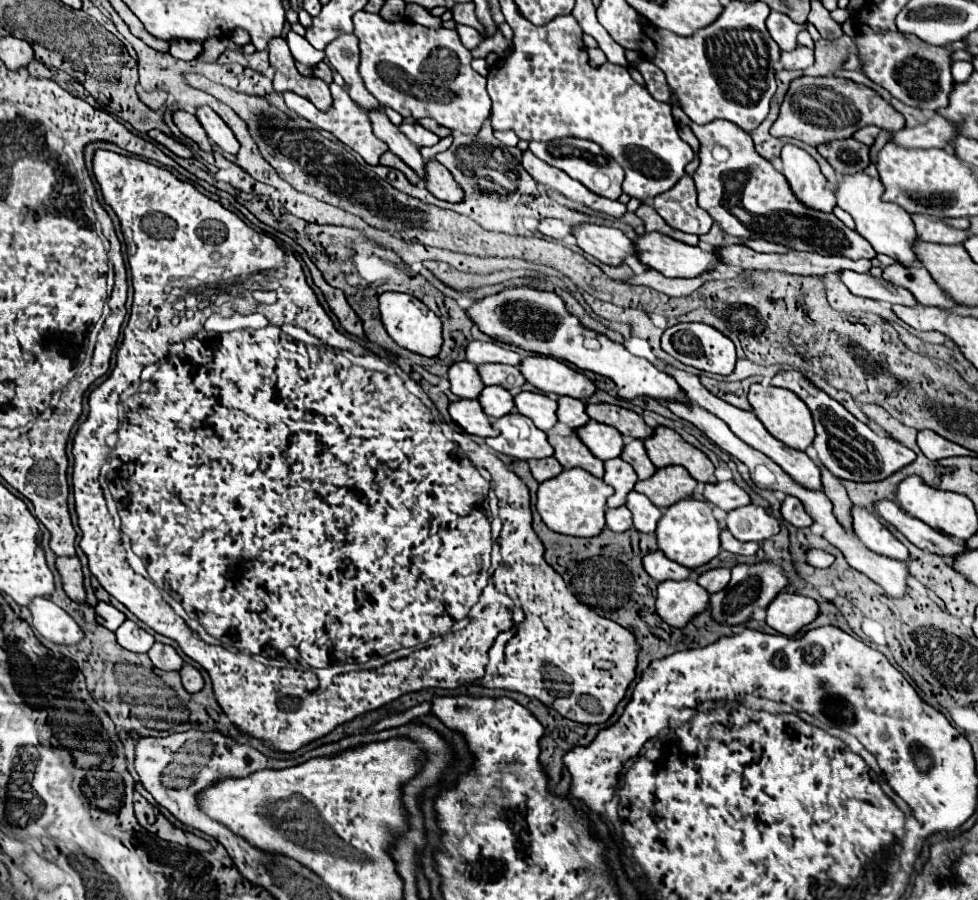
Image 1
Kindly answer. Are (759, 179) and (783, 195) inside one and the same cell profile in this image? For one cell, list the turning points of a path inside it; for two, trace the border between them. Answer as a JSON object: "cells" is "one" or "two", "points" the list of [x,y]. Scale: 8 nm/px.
{"cells":"one","points":[[776,180]]}

